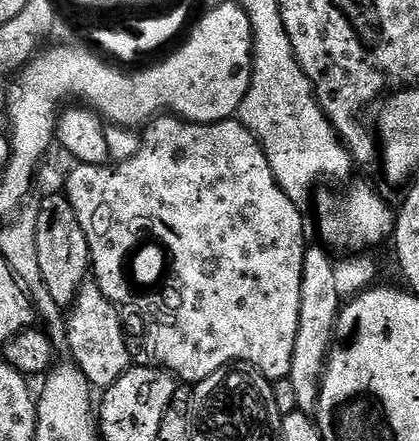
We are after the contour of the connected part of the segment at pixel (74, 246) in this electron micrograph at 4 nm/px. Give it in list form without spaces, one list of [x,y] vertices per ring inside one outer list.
[[[57,191],[47,196],[37,208],[36,244],[39,269],[43,272],[43,279],[55,303],[67,309],[84,287],[91,269],[86,234],[78,223],[69,199],[62,192]]]

